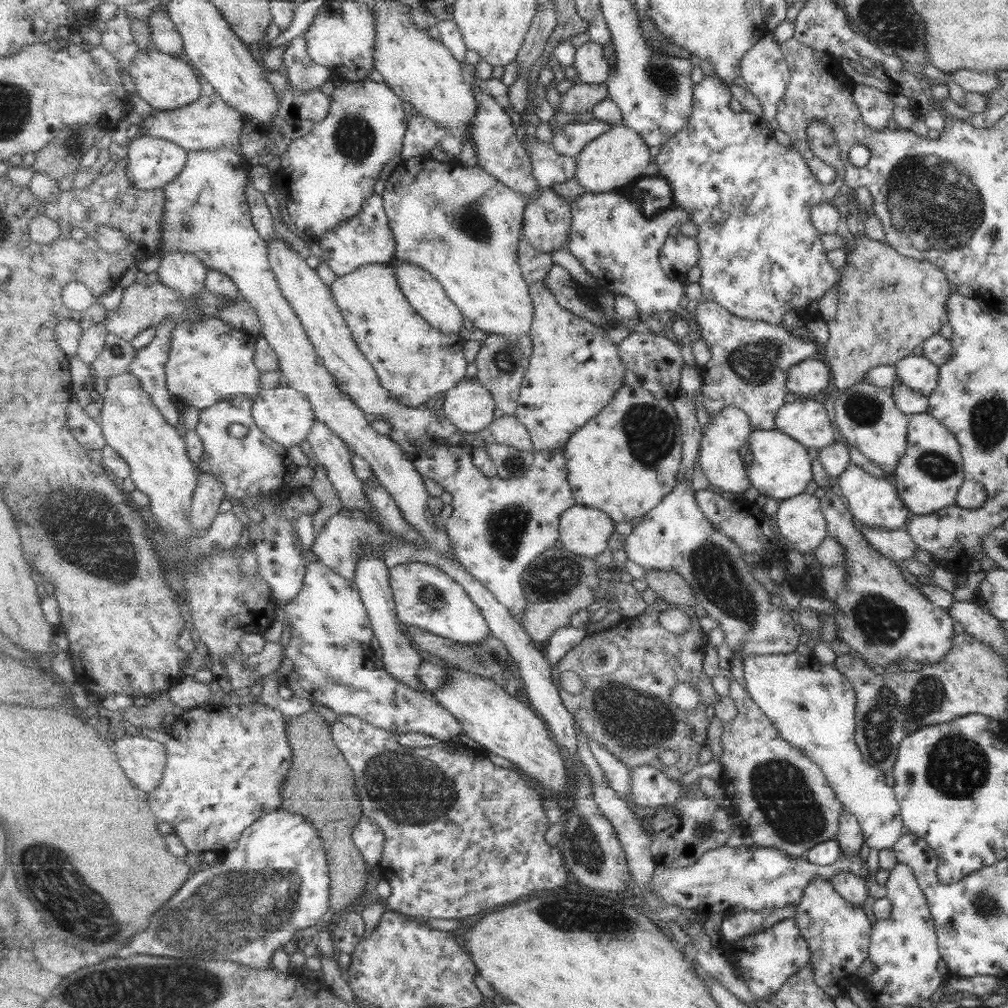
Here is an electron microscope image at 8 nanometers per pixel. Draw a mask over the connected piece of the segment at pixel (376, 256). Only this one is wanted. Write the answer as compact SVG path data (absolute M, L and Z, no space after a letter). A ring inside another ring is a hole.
M373 194L359 215L342 222L318 242L328 267L338 277L348 275L369 264L391 264L396 259L396 236L383 208L383 196Z

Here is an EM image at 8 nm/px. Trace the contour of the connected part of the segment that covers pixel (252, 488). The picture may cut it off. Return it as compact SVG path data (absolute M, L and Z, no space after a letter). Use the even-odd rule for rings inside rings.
M229 396L219 404L200 410L197 434L204 442L205 454L202 454L199 470L216 474L226 486L226 493L240 502L246 496L271 496L279 488L286 491L291 474L297 472L298 466L289 459L285 445L279 444L267 436L256 423L253 416L254 400L249 396ZM239 423L249 429L242 439L229 432L232 424Z

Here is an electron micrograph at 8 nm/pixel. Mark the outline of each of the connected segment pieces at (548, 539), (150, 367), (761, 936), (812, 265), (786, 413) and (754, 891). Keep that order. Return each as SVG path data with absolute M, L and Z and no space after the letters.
M277 233L267 242L271 268L285 298L304 324L323 366L367 416L384 416L393 426L389 438L400 443L422 476L431 478L452 495L453 511L445 525L451 537L453 556L493 592L511 615L520 619L527 611L522 576L545 551L555 548L560 540L561 515L576 505L563 449L536 451L532 469L521 478L485 476L474 463L474 446L465 441L457 425L446 416L437 416L437 412L427 406L403 406L393 400L389 389L381 384L376 368L356 343L332 289L323 284L308 260L291 250Z
M165 319L157 329L157 336L149 346L137 350L130 372L133 373L152 396L152 402L173 425L181 428L182 415L176 408L175 396L168 389L166 366L172 347L173 331L179 320Z
M793 917L776 922L771 928L750 934L740 939L728 941L723 934L719 936L719 945L725 951L729 962L740 972L740 977L749 985L751 992L763 1000L770 1000L782 985L797 971L810 962L811 954Z
M705 76L700 83L696 84L694 95L693 115L689 119L689 123L685 129L681 130L670 143L660 148L660 153L655 157L658 167L658 176L665 178L669 182L674 193L674 207L684 208L690 214L690 220L699 227L699 234L696 236L700 246L701 257L698 267L702 274L699 280L703 289L703 298L707 301L713 301L723 305L723 308L729 309L735 316L749 320L764 320L776 325L781 324L781 317L788 310L793 310L799 318L804 322L809 318L817 318L817 304L815 300L819 300L823 296L823 292L827 292L829 288L835 288L837 280L839 280L839 271L835 270L828 264L827 250L824 248L823 242L820 240L820 234L816 232L815 226L811 221L811 208L819 203L831 204L831 198L839 192L839 188L844 188L844 169L839 160L839 150L837 150L837 142L831 134L829 126L823 126L823 122L811 122L808 126L808 142L809 146L815 150L815 154L819 154L819 160L829 164L829 167L834 170L834 178L831 185L821 184L817 178L809 171L809 165L805 163L805 158L797 153L797 150L791 147L783 147L777 144L773 130L768 126L767 122L762 117L757 117L750 112L733 112L731 110L731 98L733 97L732 90L719 76Z
M796 398L779 408L776 429L800 441L805 448L820 449L835 442L823 406L813 399Z
M723 845L706 852L693 866L673 868L657 864L650 888L668 906L693 909L703 918L713 914L722 914L725 918L744 910L773 912L787 905L796 907L809 881L819 878L830 882L838 870L846 870L861 880L862 877L867 879L867 867L858 856L839 857L833 864L821 866L809 863L804 856L793 858L776 847Z

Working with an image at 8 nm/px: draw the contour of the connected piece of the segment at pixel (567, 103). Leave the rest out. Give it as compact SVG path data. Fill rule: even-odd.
M577 82L565 94L561 95L559 110L567 114L571 112L590 112L594 106L609 98L608 86Z

